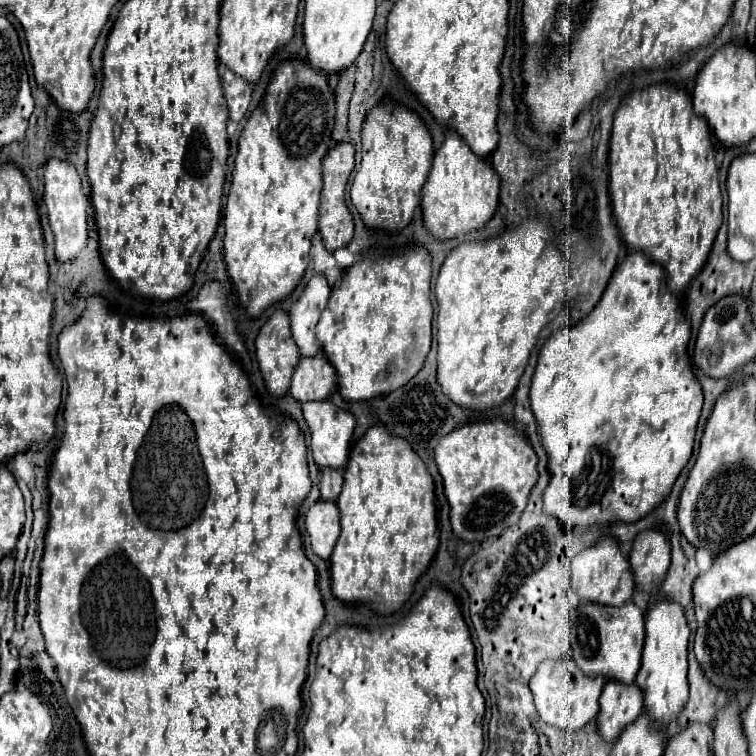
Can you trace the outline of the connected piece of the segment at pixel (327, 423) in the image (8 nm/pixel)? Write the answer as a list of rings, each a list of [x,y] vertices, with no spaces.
[[[303,403],[303,417],[311,431],[311,455],[321,469],[343,469],[349,459],[349,445],[355,427],[351,413],[339,409],[335,403]]]

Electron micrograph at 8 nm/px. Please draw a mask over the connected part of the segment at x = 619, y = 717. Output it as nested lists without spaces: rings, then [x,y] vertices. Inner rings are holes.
[[[607,681],[599,697],[597,715],[597,727],[601,737],[607,743],[615,743],[621,731],[643,713],[641,707],[641,691],[637,691],[637,687]]]

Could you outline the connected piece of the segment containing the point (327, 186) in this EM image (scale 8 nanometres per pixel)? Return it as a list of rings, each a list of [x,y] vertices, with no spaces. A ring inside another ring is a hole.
[[[351,143],[335,145],[323,159],[323,189],[321,189],[321,207],[319,207],[319,233],[327,251],[345,247],[353,237],[353,217],[345,203],[345,187],[349,175],[355,167],[355,147]]]

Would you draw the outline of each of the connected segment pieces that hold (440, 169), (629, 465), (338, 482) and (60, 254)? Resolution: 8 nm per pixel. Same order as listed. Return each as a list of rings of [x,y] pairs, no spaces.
[[[447,131],[441,149],[435,153],[429,179],[423,187],[423,223],[425,229],[439,241],[455,239],[457,235],[481,229],[495,213],[499,205],[499,175],[495,169],[481,157],[477,157],[469,145]]]
[[[629,253],[623,263],[617,267],[613,273],[613,279],[609,281],[609,287],[605,289],[601,301],[595,305],[593,311],[589,311],[577,325],[573,327],[559,329],[555,331],[549,341],[543,345],[539,353],[539,361],[533,373],[531,381],[531,407],[535,413],[535,419],[539,423],[539,437],[541,443],[545,445],[545,453],[549,457],[549,473],[551,481],[545,489],[543,501],[545,501],[545,511],[561,521],[563,527],[567,529],[585,529],[591,525],[607,525],[613,521],[621,523],[633,523],[643,519],[647,513],[651,513],[661,501],[667,499],[667,495],[673,489],[673,483],[677,481],[679,473],[683,467],[689,463],[693,455],[693,441],[695,441],[695,429],[697,429],[697,419],[703,407],[703,391],[699,381],[693,375],[689,357],[687,357],[687,343],[689,343],[689,319],[685,319],[683,305],[679,299],[667,289],[665,283],[665,271],[663,267],[649,263],[645,255]]]
[[[323,471],[321,483],[319,483],[319,493],[323,501],[335,501],[341,493],[341,487],[343,487],[341,471]]]
[[[49,159],[45,163],[45,205],[49,209],[49,225],[55,237],[55,255],[61,261],[67,261],[71,257],[75,257],[77,253],[81,253],[87,245],[87,197],[81,189],[81,179],[75,171],[75,167],[67,161],[61,159]]]

